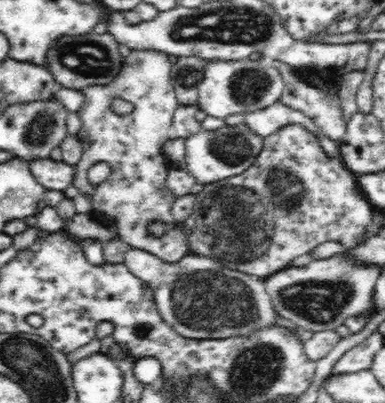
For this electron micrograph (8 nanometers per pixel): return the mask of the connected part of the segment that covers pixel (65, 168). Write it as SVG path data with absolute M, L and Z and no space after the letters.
M36 158L28 162L30 171L36 181L47 190L64 192L73 185L75 174L74 165L61 161L52 161L48 158Z

